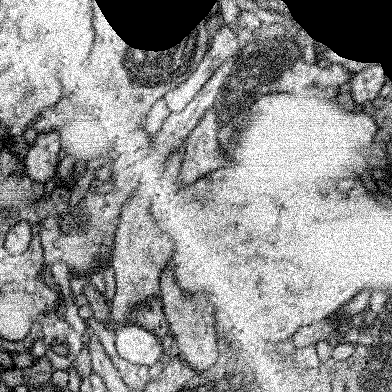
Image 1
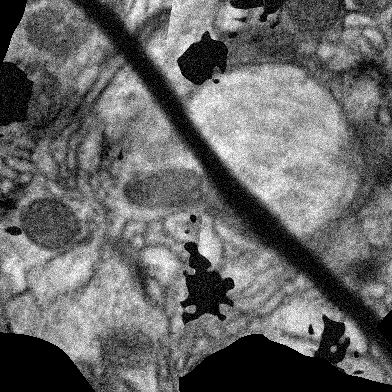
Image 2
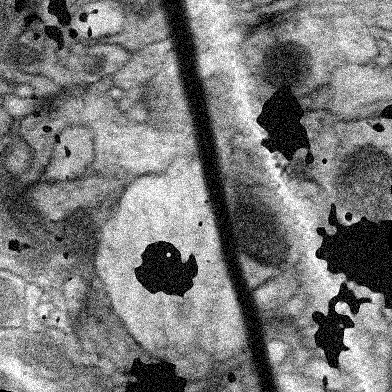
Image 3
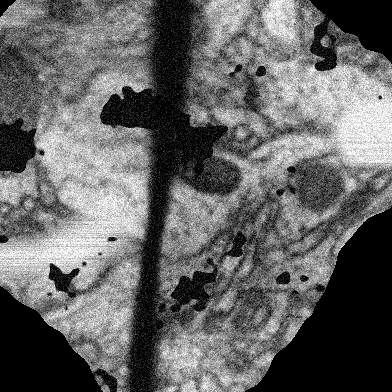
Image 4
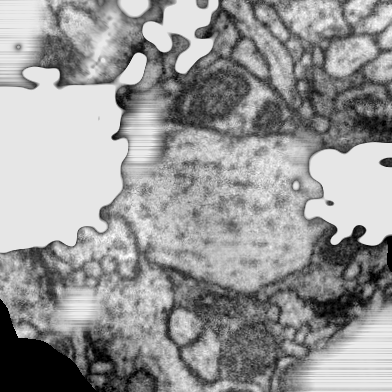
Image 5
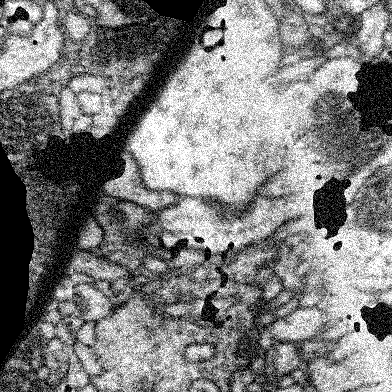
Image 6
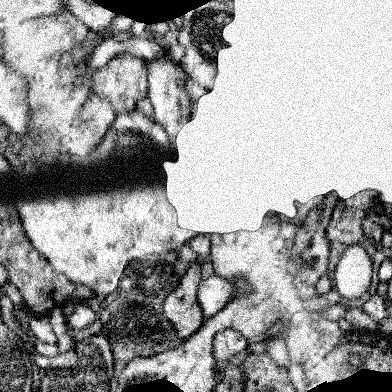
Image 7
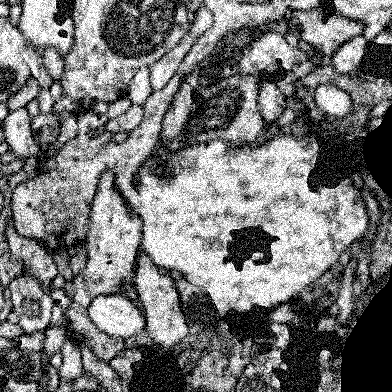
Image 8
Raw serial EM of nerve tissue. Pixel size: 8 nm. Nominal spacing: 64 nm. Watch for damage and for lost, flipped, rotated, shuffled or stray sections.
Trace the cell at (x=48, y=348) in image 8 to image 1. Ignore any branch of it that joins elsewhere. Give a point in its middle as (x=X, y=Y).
(x=83, y=364)

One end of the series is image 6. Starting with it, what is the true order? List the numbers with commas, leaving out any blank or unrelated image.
6, 1, 8, 3, 7, 2, 5, 4

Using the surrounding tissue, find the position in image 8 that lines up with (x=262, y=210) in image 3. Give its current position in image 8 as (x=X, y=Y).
(x=186, y=113)

